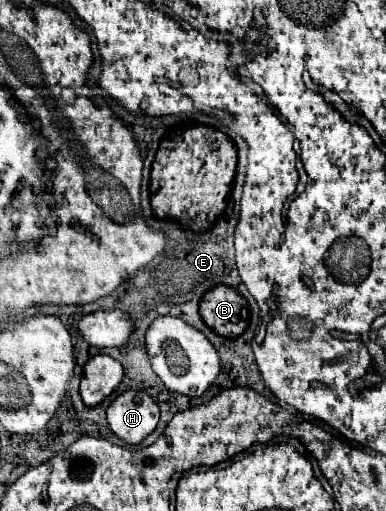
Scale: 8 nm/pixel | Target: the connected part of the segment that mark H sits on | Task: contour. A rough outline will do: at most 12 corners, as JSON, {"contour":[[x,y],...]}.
{"contour":[[146,391],[110,401],[110,429],[136,445],[156,429],[160,409]]}

